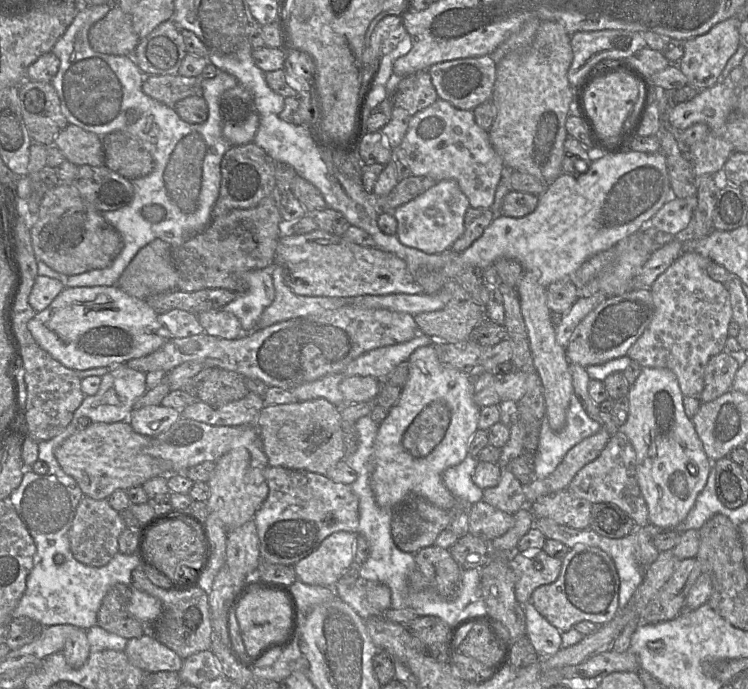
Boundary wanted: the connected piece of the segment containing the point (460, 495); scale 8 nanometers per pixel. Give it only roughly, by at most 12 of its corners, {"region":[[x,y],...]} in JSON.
{"region":[[478,455],[446,469],[443,482],[457,501],[474,504],[483,490],[472,480]]}

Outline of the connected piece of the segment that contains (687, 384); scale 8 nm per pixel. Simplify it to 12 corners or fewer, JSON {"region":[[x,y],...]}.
{"region":[[683,252],[652,284],[627,355],[698,398],[732,320],[729,292]]}

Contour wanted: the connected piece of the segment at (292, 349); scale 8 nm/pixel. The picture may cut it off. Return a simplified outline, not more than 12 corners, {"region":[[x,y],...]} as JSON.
{"region":[[343,306],[223,339],[168,340],[125,365],[195,361],[291,391],[420,333]]}

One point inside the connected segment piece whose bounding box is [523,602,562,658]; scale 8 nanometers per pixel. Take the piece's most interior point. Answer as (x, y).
(546, 639)

